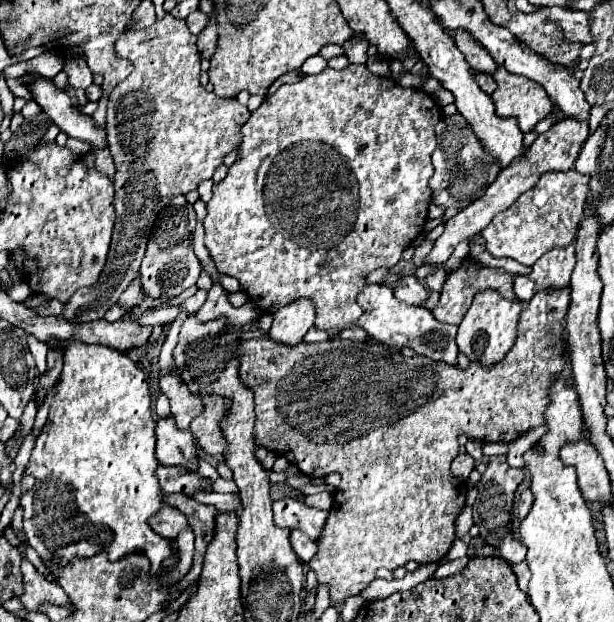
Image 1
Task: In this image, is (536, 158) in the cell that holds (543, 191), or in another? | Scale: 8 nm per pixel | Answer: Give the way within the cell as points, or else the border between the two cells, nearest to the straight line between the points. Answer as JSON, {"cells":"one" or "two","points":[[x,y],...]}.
{"cells":"two","points":[[481,234],[497,213],[511,207],[525,191],[532,189],[544,174],[555,171],[568,171],[574,168]]}

